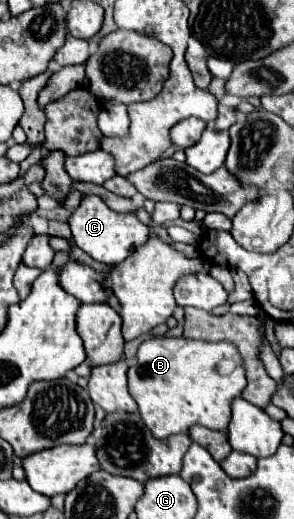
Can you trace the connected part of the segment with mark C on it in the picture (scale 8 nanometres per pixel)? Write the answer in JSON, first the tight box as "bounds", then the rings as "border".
{"bounds":[69,196,149,264],"border":[[[83,196],[79,208],[69,218],[69,226],[73,232],[75,244],[87,252],[93,260],[103,264],[119,264],[133,250],[143,246],[149,240],[149,226],[141,224],[133,214],[119,214],[105,206],[105,202],[97,196]]]}

